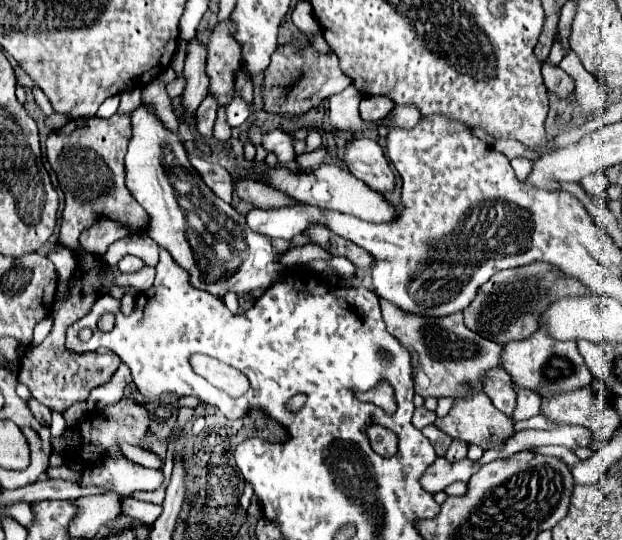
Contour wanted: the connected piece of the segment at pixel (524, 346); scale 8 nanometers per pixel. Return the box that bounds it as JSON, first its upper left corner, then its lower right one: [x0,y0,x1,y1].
[502,331,592,399]

